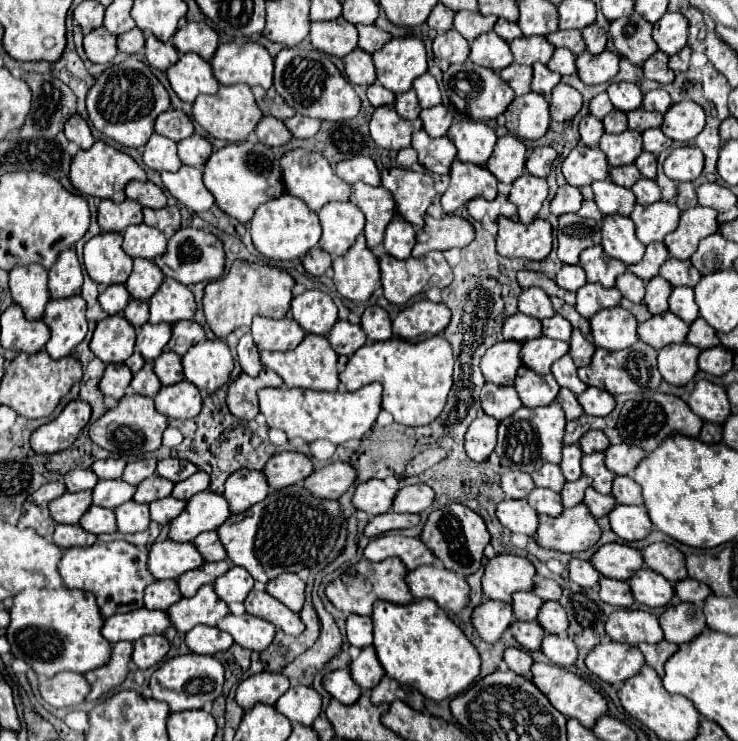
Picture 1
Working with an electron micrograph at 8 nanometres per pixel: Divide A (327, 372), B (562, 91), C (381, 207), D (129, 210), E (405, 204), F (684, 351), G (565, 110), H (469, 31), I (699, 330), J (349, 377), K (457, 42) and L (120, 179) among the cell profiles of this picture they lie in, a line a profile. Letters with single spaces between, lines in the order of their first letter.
A
B G
C
D
E
F
H
I
J
K
L

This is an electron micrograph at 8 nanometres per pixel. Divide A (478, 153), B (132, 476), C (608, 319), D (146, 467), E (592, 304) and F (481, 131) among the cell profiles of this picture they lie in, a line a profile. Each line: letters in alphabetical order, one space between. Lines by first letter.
A F
B D
C
E

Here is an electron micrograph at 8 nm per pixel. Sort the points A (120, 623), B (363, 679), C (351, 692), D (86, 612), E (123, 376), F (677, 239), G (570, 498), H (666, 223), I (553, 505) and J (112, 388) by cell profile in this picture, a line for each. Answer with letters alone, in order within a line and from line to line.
A
B
C
D
E J
F
G
H
I

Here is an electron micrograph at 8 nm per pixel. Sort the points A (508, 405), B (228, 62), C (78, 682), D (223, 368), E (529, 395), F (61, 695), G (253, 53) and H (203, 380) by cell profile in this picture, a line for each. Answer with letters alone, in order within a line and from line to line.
A
B G
C F
D H
E

